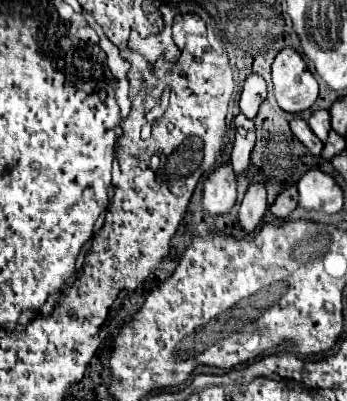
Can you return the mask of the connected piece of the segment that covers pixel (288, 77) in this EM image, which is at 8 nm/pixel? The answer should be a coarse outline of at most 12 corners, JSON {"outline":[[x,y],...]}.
{"outline":[[282,49],[272,63],[278,105],[310,109],[318,81],[304,57]]}

